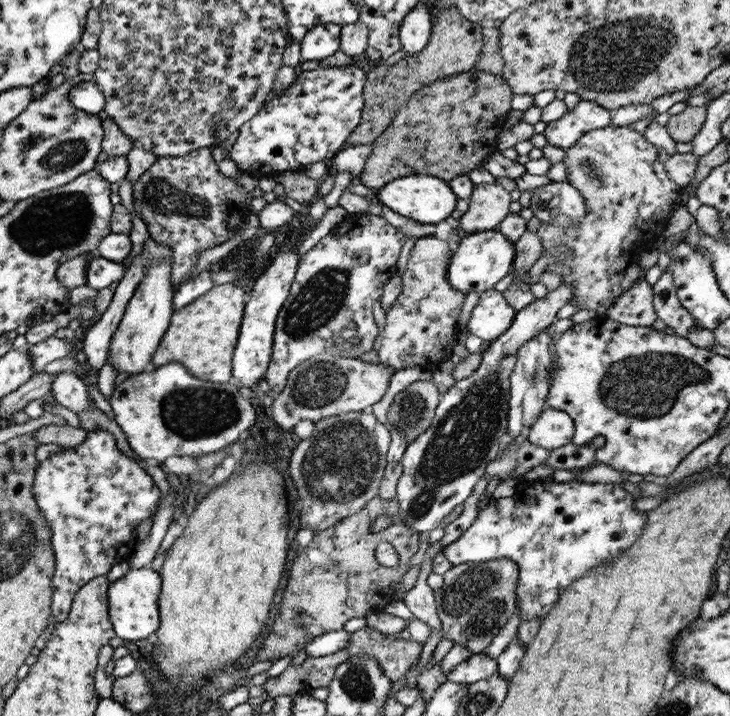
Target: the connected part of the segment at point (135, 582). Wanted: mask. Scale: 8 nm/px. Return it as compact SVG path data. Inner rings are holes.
M150 566L137 568L137 570L131 570L130 568L124 578L110 583L109 615L117 636L130 642L154 638L161 626L159 600L162 587L163 580L161 574L154 572Z

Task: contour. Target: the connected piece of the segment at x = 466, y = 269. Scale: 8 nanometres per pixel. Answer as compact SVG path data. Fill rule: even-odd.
M490 229L471 233L462 238L458 249L451 253L451 266L448 266L448 283L452 288L467 294L492 289L512 270L512 260L516 256L515 244L504 233Z

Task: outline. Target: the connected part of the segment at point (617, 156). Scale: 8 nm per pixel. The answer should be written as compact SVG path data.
M609 125L586 132L566 152L562 160L568 168L566 182L582 193L588 213L578 226L572 228L542 224L538 229L542 239L540 257L544 250L548 256L555 255L557 244L568 245L571 254L559 257L559 262L566 265L566 270L558 272L558 262L554 262L546 266L544 271L556 272L562 276L562 283L572 283L574 296L568 303L574 304L578 310L590 309L604 315L616 299L646 273L640 262L624 262L630 260L630 244L644 242L650 238L650 234L654 234L646 230L648 222L668 222L669 215L683 205L685 189L668 178L664 163L658 161L657 148L629 127Z

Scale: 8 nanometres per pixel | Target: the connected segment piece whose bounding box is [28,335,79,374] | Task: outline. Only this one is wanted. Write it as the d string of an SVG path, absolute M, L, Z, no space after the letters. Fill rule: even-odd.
M52 335L50 338L46 338L44 342L30 345L28 353L30 354L30 359L32 359L32 369L34 369L34 374L44 370L46 364L55 359L60 360L60 358L66 358L73 355L79 348L78 341L79 340L75 340L73 346L72 341L65 342Z

